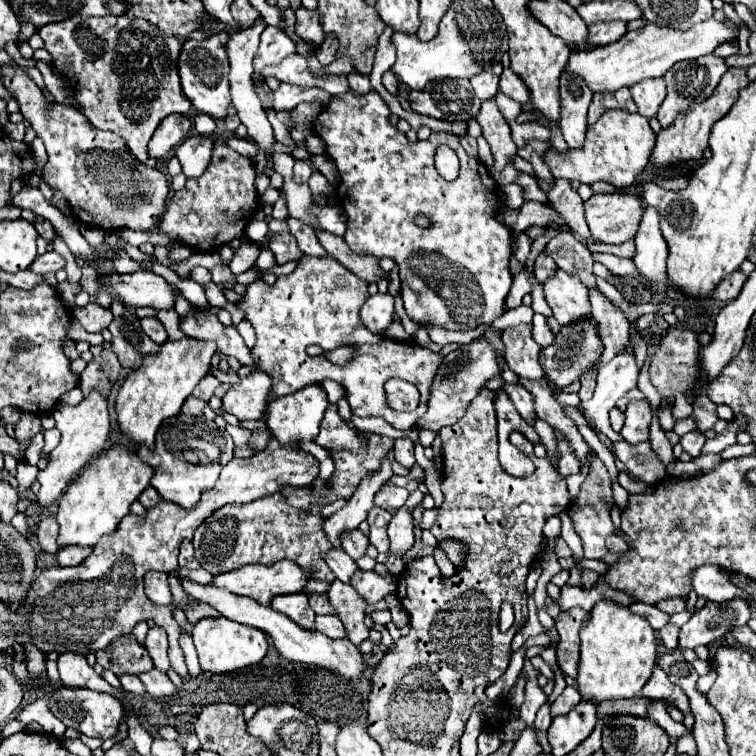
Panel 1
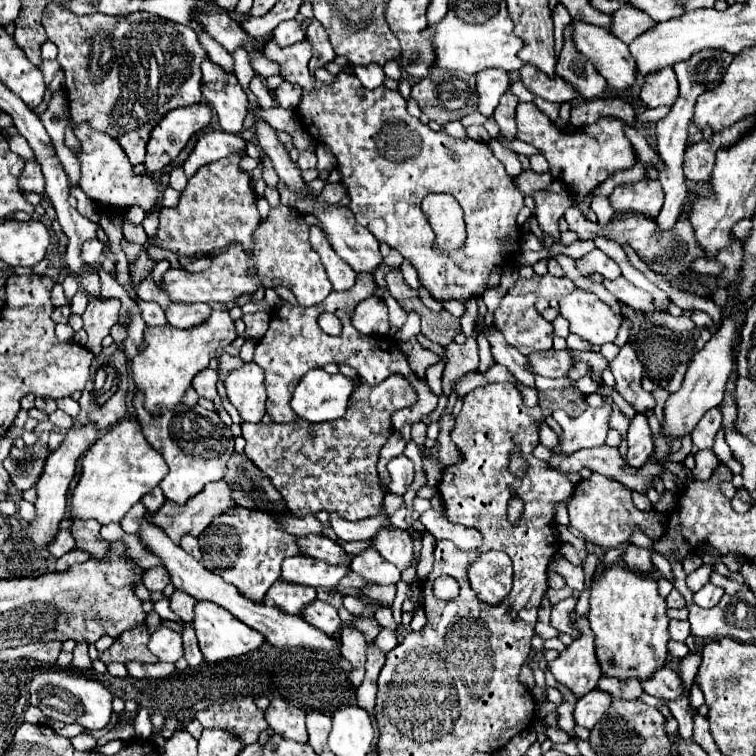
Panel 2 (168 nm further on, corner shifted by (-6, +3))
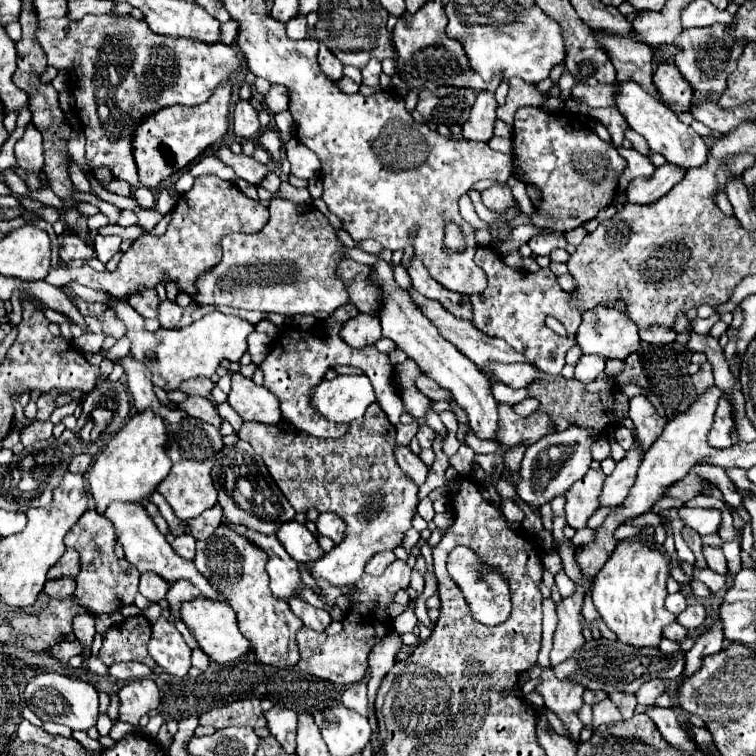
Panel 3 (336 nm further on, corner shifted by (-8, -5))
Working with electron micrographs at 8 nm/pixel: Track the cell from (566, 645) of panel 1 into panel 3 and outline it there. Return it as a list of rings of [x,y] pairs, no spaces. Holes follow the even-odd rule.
[[[544,670],[534,690],[544,698],[544,706],[562,720],[564,728],[568,730],[568,738],[578,742],[584,728],[584,724],[578,720],[578,710],[584,704],[584,688],[578,684],[568,684],[566,680],[556,680],[552,670]]]

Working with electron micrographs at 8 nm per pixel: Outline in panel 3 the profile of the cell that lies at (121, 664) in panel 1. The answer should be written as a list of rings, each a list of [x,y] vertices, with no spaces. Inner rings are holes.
[[[140,614],[126,618],[104,634],[98,658],[110,666],[114,662],[146,662],[150,640],[150,622]]]

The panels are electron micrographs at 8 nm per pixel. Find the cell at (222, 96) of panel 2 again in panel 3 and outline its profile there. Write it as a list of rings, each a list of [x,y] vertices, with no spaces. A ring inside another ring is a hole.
[[[240,100],[234,106],[234,134],[242,136],[242,138],[252,138],[256,134],[260,134],[262,126],[258,120],[258,112],[250,106],[250,102]]]

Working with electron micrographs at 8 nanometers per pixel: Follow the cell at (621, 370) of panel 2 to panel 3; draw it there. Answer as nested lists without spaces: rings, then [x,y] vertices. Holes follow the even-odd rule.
[[[634,396],[630,400],[630,420],[636,426],[636,442],[642,450],[648,450],[652,442],[660,436],[660,432],[666,426],[666,420],[658,416],[654,406],[646,396]]]

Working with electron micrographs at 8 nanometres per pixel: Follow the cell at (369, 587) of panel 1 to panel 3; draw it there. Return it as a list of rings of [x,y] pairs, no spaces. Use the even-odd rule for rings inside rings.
[[[378,552],[378,554],[368,562],[366,572],[372,574],[372,576],[380,576],[380,574],[382,574],[394,560],[396,560],[394,552]]]

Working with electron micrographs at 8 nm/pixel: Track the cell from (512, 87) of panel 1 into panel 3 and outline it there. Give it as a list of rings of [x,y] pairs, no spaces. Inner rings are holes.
[[[576,84],[574,86],[574,98],[586,102],[592,108],[600,106],[616,106],[616,84],[610,86],[588,86],[588,84]]]

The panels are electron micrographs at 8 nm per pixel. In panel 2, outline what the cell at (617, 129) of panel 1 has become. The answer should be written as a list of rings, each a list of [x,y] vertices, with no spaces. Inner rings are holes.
[[[520,102],[516,108],[516,138],[536,146],[542,156],[550,162],[550,172],[556,180],[574,186],[576,194],[590,194],[600,182],[612,176],[616,170],[628,170],[634,166],[636,156],[630,140],[624,134],[624,120],[606,116],[582,130],[576,130],[572,136],[564,134],[554,122],[542,114],[534,102]]]

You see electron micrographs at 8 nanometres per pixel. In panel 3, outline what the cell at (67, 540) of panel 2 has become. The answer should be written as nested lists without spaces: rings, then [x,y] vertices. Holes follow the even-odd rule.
[[[66,548],[66,552],[58,560],[58,564],[48,572],[48,580],[66,578],[66,576],[74,578],[76,572],[80,572],[80,558],[76,556],[76,552],[72,552],[72,548]]]

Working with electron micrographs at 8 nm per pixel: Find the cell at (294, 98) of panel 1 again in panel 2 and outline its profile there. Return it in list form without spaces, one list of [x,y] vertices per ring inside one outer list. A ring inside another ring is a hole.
[[[284,82],[282,86],[278,86],[274,90],[274,98],[276,102],[286,108],[286,110],[296,110],[296,106],[300,104],[302,100],[302,88],[298,84],[292,84],[292,82]]]

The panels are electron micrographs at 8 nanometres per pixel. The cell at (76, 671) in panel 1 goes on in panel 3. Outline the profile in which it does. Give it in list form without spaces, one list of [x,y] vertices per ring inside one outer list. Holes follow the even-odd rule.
[[[78,614],[74,620],[72,620],[72,632],[74,636],[80,640],[80,644],[84,646],[84,664],[86,664],[86,658],[90,654],[90,646],[92,646],[92,640],[94,640],[94,616],[92,614]]]

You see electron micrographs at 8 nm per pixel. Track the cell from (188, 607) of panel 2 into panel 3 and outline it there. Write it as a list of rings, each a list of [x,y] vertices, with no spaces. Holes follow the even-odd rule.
[[[178,580],[176,584],[172,584],[170,592],[166,594],[166,600],[170,602],[170,610],[172,610],[172,616],[170,620],[174,622],[174,618],[180,614],[180,604],[186,602],[186,600],[192,600],[194,596],[198,596],[198,588],[192,586],[188,580]]]

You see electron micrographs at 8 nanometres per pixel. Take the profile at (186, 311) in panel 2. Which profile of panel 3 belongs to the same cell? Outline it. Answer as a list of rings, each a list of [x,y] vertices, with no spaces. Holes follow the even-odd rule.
[[[164,300],[158,306],[158,320],[160,320],[162,328],[174,328],[178,324],[178,320],[182,318],[182,314],[184,314],[184,308],[180,308],[178,304],[174,304],[170,300]]]

